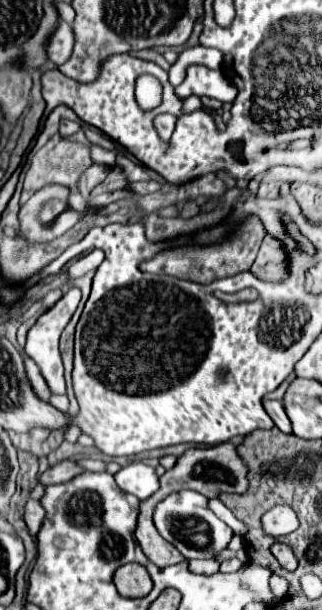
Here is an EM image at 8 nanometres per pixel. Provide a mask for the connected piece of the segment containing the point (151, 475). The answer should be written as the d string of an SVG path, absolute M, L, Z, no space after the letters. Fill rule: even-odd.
M134 461L122 467L114 475L114 481L124 493L132 493L138 499L146 499L158 489L158 475L154 473L154 467L142 461Z

